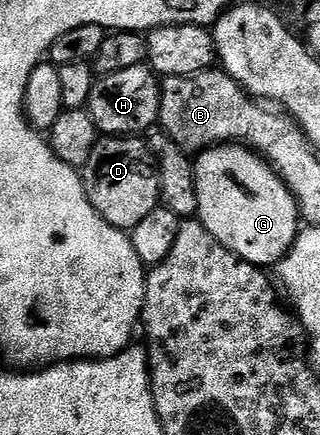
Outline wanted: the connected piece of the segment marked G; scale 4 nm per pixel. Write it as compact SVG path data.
M233 144L213 146L212 149L203 150L197 155L194 175L198 201L197 221L202 222L204 228L208 228L208 232L212 232L212 236L216 236L220 244L224 244L224 248L228 248L244 261L263 268L277 267L294 247L294 241L298 239L300 215L298 201L294 199L293 192L286 186L285 180L272 169L269 162L262 155L255 154L244 146Z

